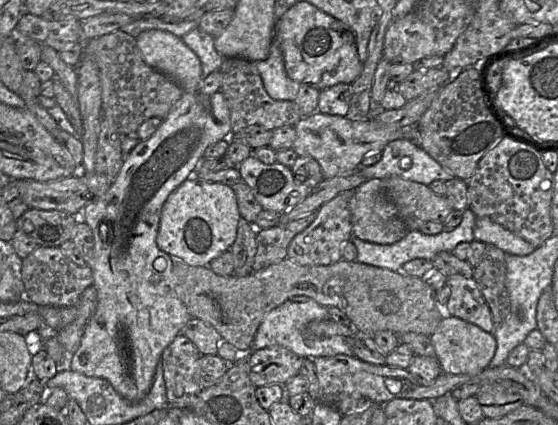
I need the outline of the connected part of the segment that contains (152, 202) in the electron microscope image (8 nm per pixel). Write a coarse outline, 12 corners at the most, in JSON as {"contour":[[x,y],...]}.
{"contour":[[184,92],[80,218],[97,306],[73,372],[138,402],[192,318],[163,205],[229,139]]}

